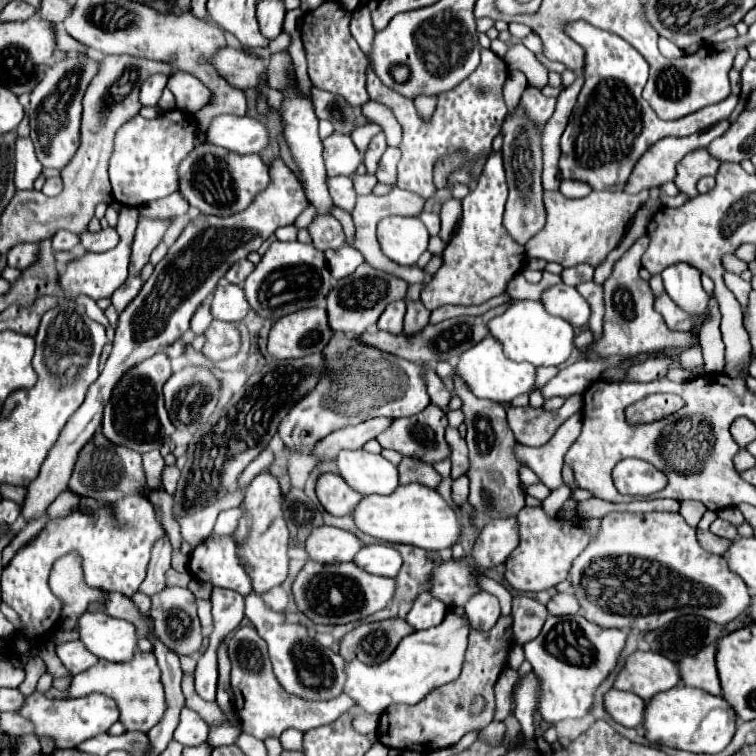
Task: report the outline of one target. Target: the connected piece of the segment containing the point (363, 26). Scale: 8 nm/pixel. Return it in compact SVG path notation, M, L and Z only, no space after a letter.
M359 6L353 12L353 18L351 18L351 34L357 40L357 44L361 46L361 50L367 54L369 48L371 48L373 34L375 34L375 28L371 24L371 16L369 16L369 8L367 6Z

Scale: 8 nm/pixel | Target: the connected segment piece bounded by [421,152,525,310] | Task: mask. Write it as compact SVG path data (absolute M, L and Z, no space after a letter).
M493 152L483 168L477 188L463 198L463 216L449 246L443 252L441 268L421 292L421 300L429 310L445 304L483 304L503 294L507 282L523 268L525 248L513 242L501 224L508 193L503 152Z

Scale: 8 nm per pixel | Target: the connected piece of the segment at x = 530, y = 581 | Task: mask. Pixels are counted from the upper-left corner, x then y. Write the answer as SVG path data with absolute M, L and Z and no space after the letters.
M525 506L517 514L517 520L519 520L521 542L507 558L507 570L505 570L507 582L521 592L541 592L563 582L569 576L569 568L573 560L589 544L589 536L579 526L579 520L577 518L575 520L561 520L561 518L549 520L541 506L537 508Z

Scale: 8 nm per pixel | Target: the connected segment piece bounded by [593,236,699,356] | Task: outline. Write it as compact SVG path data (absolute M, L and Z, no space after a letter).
M641 236L615 264L611 276L605 280L605 318L603 340L593 344L593 350L601 356L637 356L641 352L657 352L665 348L689 350L699 344L699 338L691 332L673 332L663 322L663 316L653 308L653 294L645 280L639 276L641 256L649 246L649 238Z

